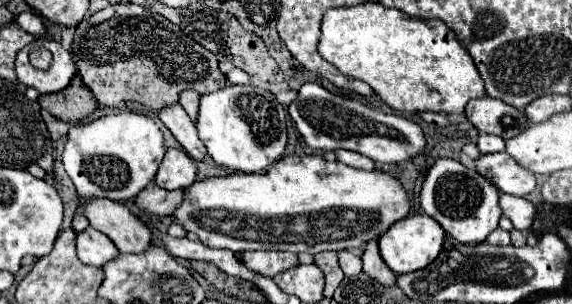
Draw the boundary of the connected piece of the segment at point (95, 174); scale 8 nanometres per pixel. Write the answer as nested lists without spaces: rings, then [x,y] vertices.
[[[140,113],[104,115],[96,121],[72,125],[64,145],[62,161],[68,177],[82,197],[76,215],[84,215],[84,201],[90,197],[128,201],[132,195],[138,195],[150,181],[154,181],[164,153],[166,149],[162,131],[150,117]]]

